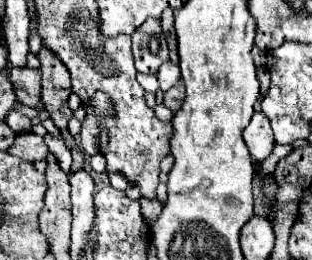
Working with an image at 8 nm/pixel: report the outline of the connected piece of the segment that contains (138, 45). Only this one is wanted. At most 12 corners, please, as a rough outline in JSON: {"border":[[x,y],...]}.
{"border":[[159,20],[135,30],[137,72],[157,74],[169,58]]}

